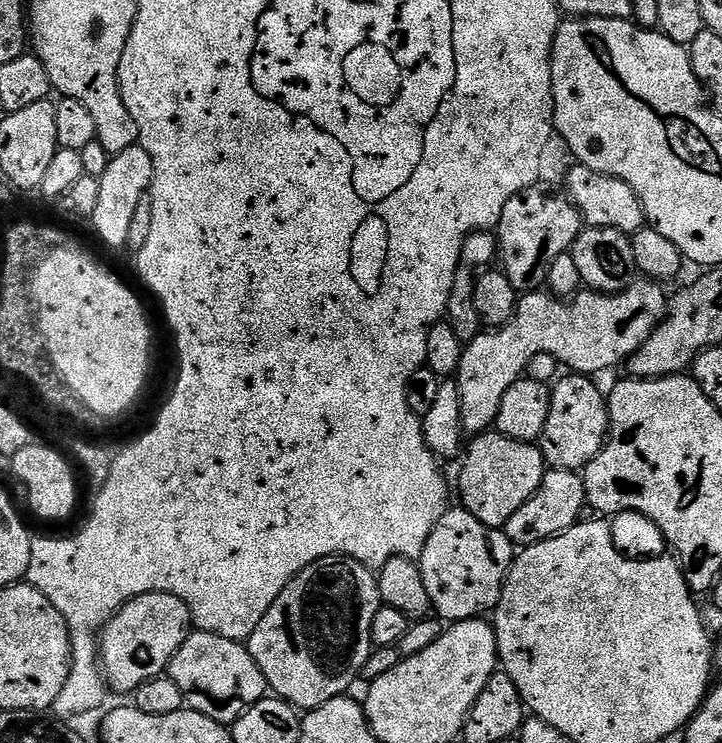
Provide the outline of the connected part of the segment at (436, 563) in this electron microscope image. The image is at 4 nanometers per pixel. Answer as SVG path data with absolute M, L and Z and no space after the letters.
M462 506L449 507L447 514L438 522L438 526L434 526L418 561L422 582L426 582L426 594L430 594L432 612L444 622L474 620L491 613L500 600L504 580L508 576L513 559L512 539L503 530L478 522L478 518L474 518L474 514L470 514Z

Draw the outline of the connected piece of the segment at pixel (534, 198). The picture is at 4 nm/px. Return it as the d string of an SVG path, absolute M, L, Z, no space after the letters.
M537 181L537 184L520 191L502 210L502 218L496 227L496 237L500 262L503 262L502 271L510 280L518 294L527 294L537 291L547 279L548 268L554 257L565 255L572 247L578 234L583 231L584 223L580 212L572 204L567 193L557 185Z

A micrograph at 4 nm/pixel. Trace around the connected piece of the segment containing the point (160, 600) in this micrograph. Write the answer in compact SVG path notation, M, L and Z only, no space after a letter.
M151 592L139 596L121 606L108 624L102 629L98 639L104 678L109 689L135 693L142 682L150 682L155 676L167 673L168 664L178 654L182 642L193 631L190 610L174 594Z

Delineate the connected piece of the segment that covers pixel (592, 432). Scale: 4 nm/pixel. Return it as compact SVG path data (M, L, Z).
M564 374L551 385L550 414L538 441L540 453L549 469L580 472L604 448L610 427L608 401L592 380L595 379L584 374Z

